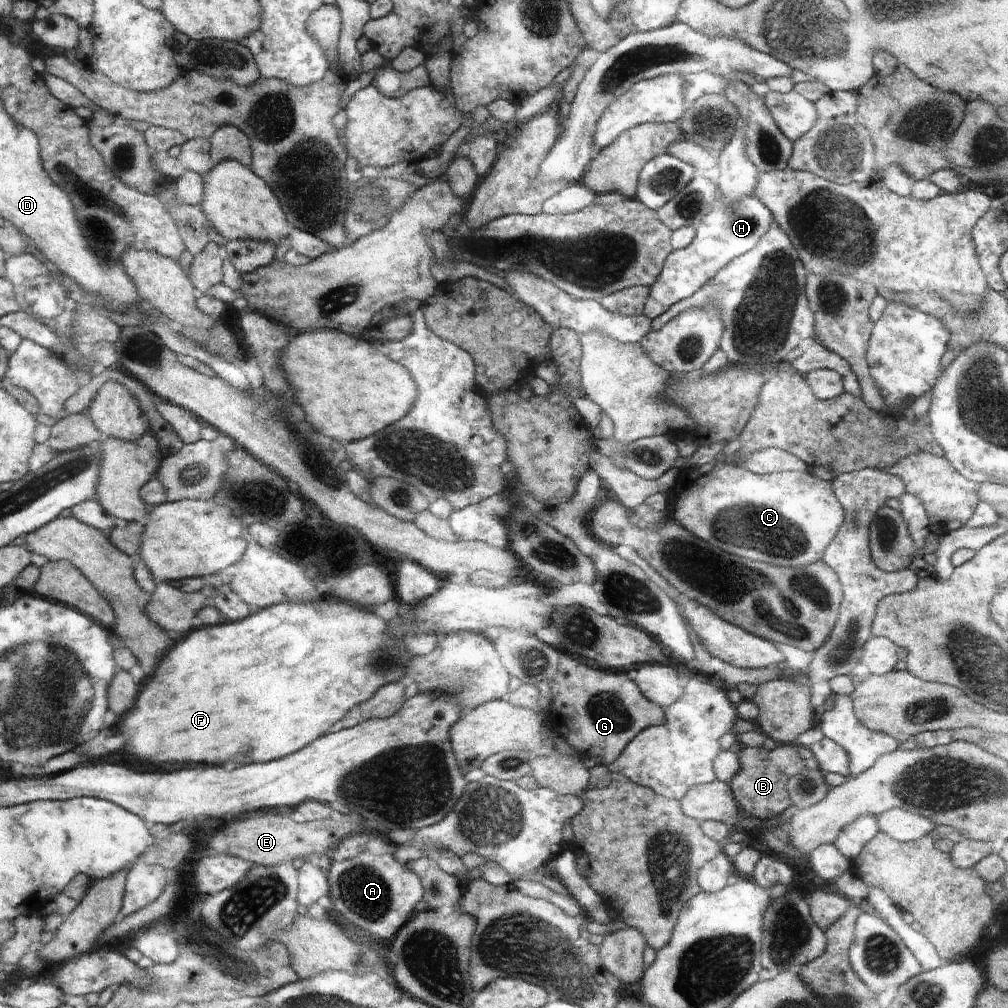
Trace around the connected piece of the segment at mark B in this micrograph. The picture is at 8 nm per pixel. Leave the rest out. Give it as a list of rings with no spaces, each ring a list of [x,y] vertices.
[[[778,745],[772,750],[762,747],[744,747],[742,752],[739,752],[740,770],[729,783],[732,792],[736,792],[736,800],[740,800],[740,808],[746,808],[750,812],[750,816],[764,821],[782,814],[791,805],[787,789],[788,779],[804,768],[804,760],[798,755],[797,747],[795,745]]]

